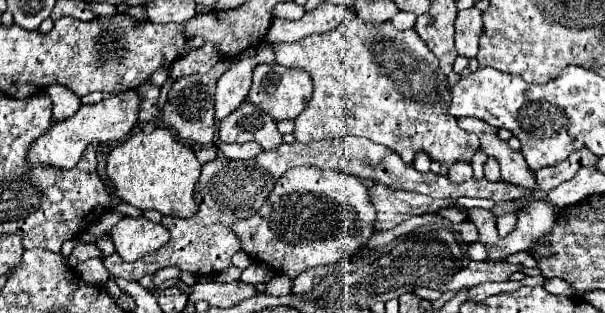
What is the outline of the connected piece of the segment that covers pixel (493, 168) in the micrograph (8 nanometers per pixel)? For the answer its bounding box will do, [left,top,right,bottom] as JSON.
[484,158,502,182]

